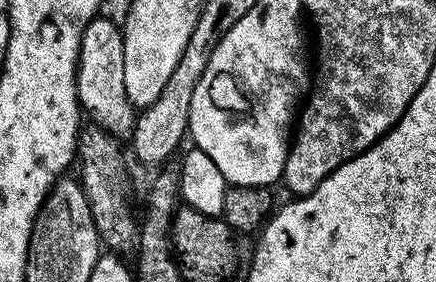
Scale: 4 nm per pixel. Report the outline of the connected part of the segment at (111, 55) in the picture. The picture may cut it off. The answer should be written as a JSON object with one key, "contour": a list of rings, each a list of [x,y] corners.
{"contour":[[[106,16],[96,18],[86,26],[79,49],[79,64],[76,74],[80,107],[103,130],[115,137],[128,137],[135,129],[137,110],[125,92],[125,62],[122,29]]]}

